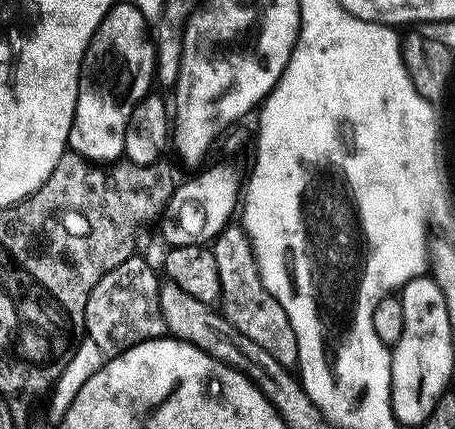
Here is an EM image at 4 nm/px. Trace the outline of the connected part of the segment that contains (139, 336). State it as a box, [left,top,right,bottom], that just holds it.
[85,255,168,358]

